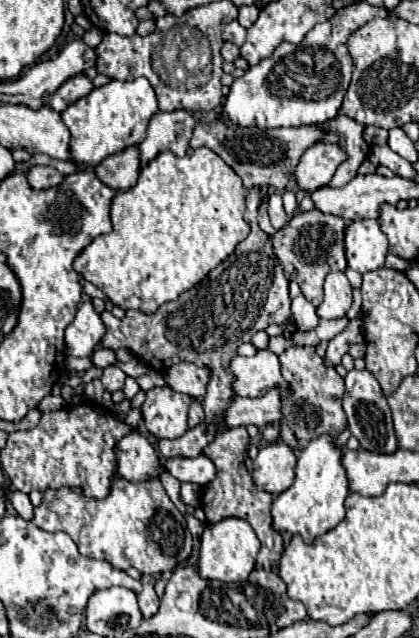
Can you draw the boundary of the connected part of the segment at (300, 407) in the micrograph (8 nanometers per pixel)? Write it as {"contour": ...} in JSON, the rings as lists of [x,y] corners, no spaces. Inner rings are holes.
{"contour":[[[291,345],[279,355],[281,373],[283,373],[283,391],[281,391],[281,413],[285,425],[295,433],[299,441],[311,441],[323,433],[339,435],[347,425],[343,411],[343,377],[335,371],[333,365],[327,365],[311,345]]]}

